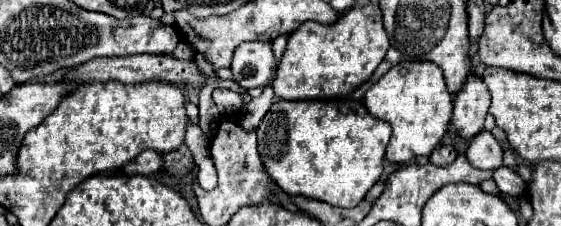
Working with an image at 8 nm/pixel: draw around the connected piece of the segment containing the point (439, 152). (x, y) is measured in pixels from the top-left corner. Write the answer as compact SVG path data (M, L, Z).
M440 145L440 147L436 147L436 151L432 151L432 155L430 155L430 161L432 161L434 165L450 165L454 159L456 159L456 151L454 151L454 147L450 147L450 145Z

